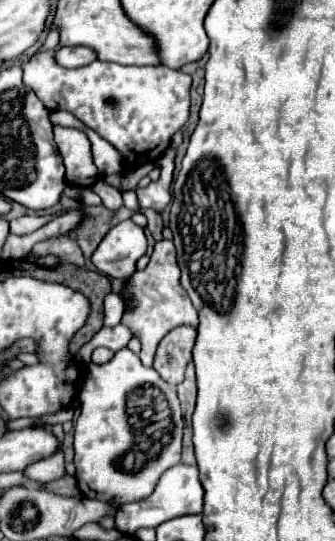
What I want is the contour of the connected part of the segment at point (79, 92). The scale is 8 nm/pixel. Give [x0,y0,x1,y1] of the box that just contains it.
[23,47,191,167]

